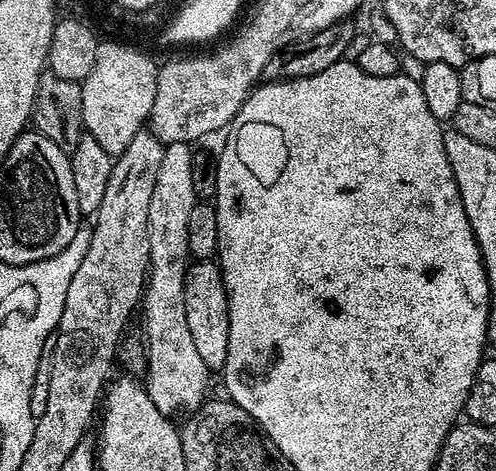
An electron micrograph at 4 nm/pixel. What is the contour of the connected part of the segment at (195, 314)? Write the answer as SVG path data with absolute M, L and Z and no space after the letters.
M196 260L189 265L188 272L184 275L182 305L186 312L186 324L190 324L194 348L198 348L198 356L202 356L202 364L208 366L209 371L223 371L230 348L230 312L224 276L215 261Z

